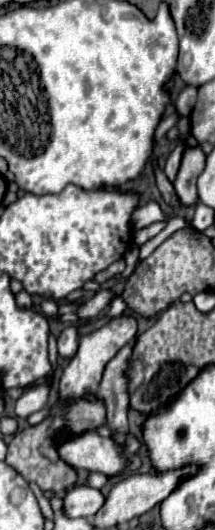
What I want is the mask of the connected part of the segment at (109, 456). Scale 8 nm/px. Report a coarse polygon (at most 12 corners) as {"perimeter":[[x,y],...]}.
{"perimeter":[[94,431],[58,453],[76,469],[108,477],[128,467],[124,447]]}

